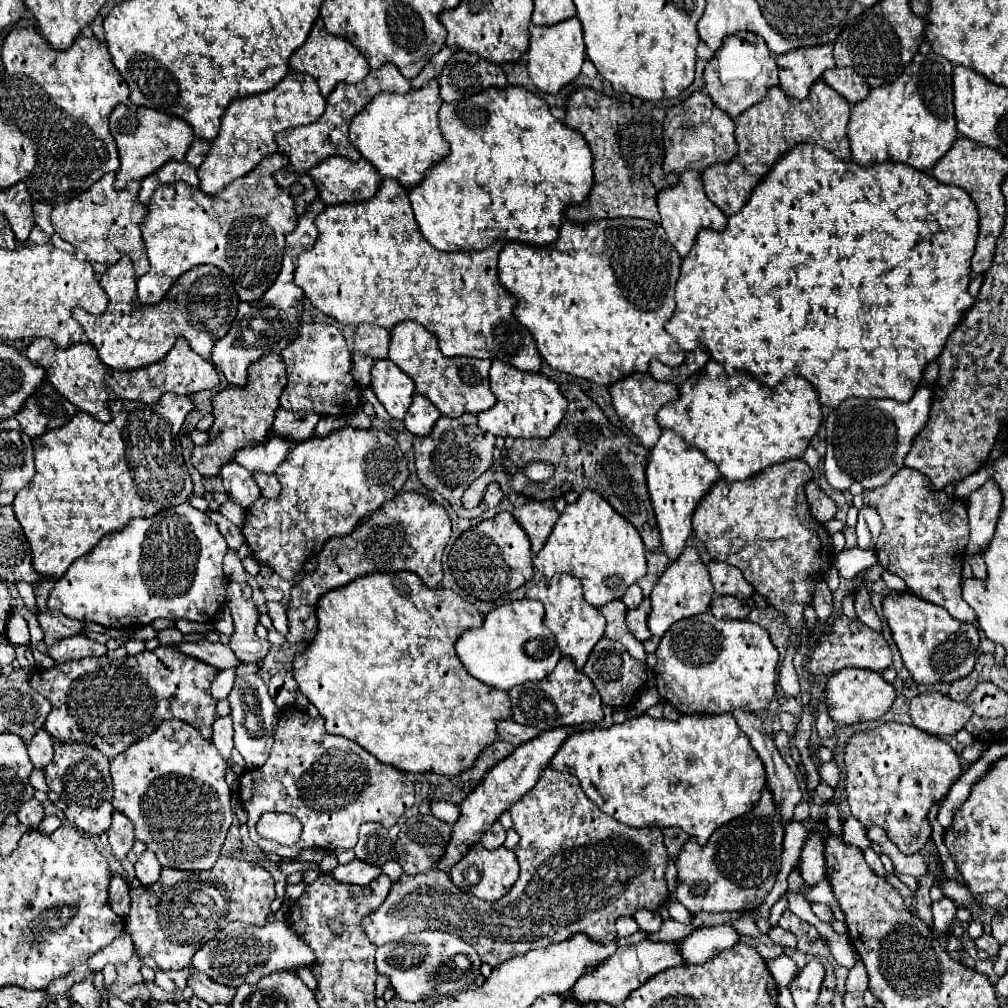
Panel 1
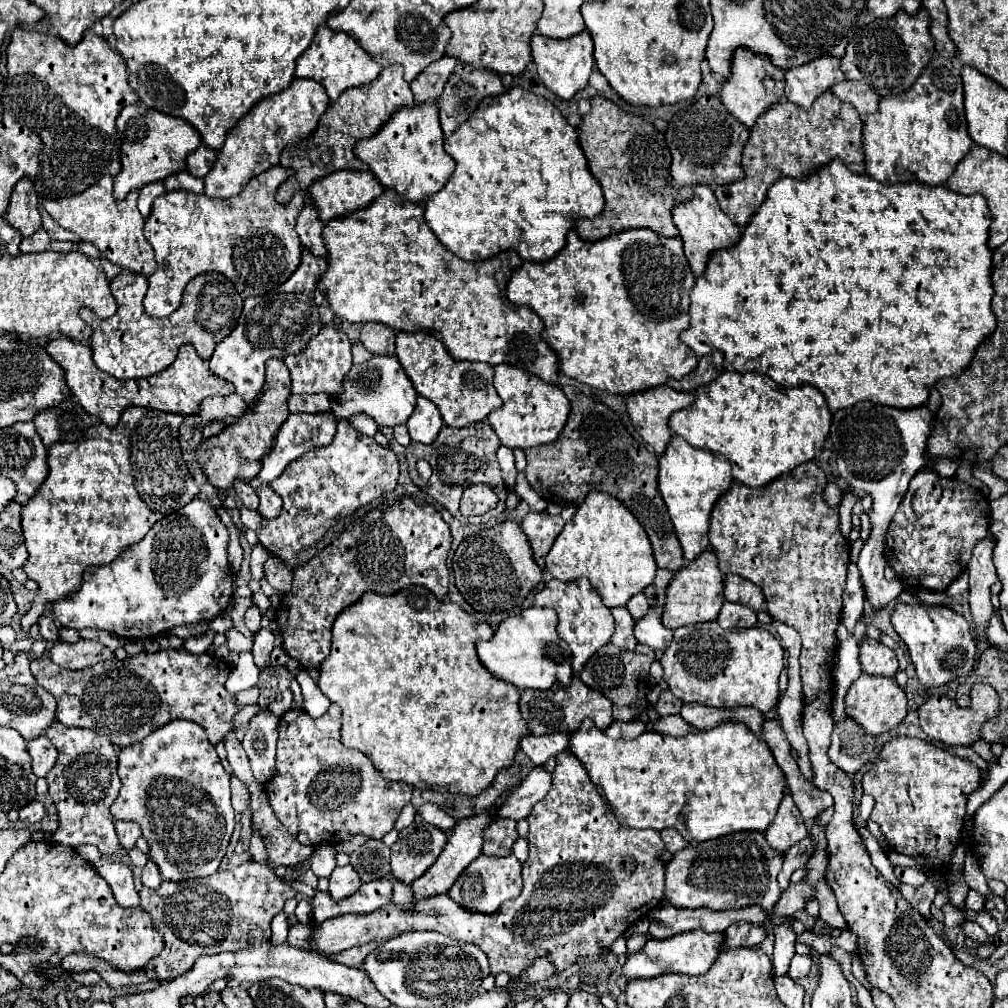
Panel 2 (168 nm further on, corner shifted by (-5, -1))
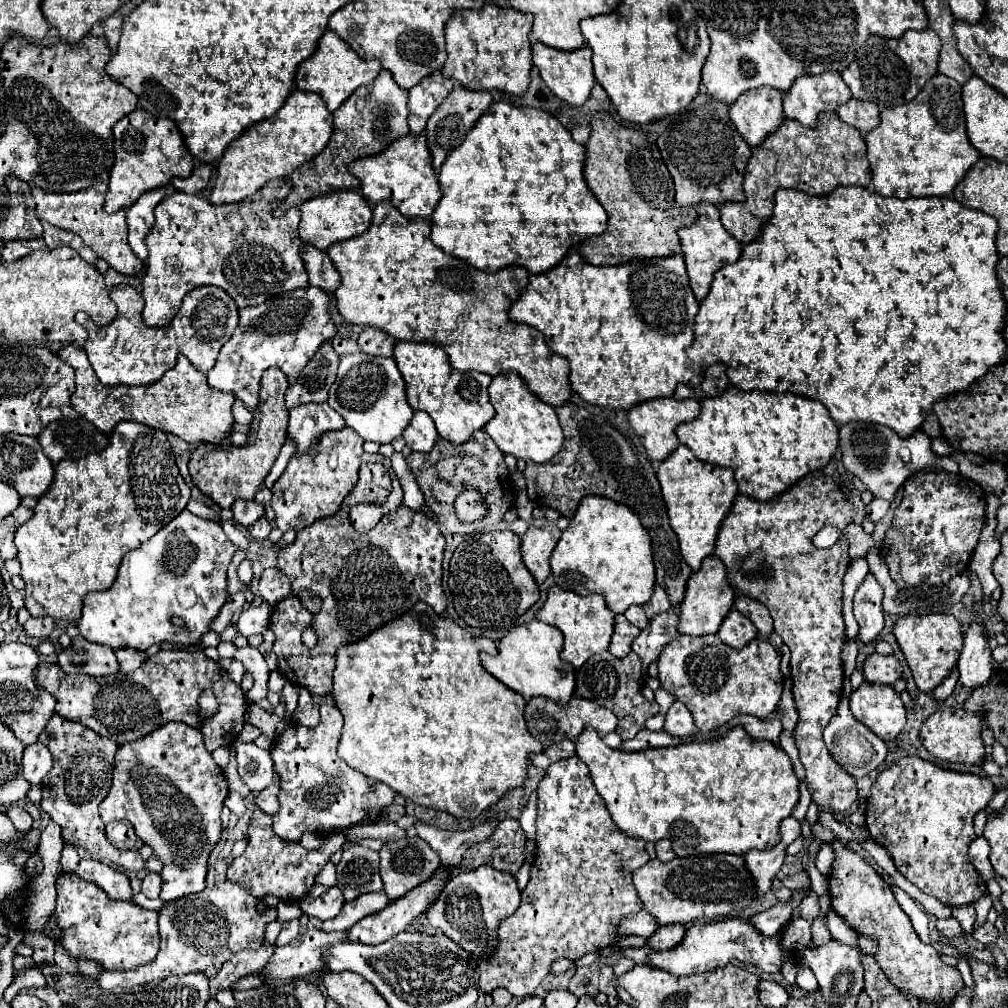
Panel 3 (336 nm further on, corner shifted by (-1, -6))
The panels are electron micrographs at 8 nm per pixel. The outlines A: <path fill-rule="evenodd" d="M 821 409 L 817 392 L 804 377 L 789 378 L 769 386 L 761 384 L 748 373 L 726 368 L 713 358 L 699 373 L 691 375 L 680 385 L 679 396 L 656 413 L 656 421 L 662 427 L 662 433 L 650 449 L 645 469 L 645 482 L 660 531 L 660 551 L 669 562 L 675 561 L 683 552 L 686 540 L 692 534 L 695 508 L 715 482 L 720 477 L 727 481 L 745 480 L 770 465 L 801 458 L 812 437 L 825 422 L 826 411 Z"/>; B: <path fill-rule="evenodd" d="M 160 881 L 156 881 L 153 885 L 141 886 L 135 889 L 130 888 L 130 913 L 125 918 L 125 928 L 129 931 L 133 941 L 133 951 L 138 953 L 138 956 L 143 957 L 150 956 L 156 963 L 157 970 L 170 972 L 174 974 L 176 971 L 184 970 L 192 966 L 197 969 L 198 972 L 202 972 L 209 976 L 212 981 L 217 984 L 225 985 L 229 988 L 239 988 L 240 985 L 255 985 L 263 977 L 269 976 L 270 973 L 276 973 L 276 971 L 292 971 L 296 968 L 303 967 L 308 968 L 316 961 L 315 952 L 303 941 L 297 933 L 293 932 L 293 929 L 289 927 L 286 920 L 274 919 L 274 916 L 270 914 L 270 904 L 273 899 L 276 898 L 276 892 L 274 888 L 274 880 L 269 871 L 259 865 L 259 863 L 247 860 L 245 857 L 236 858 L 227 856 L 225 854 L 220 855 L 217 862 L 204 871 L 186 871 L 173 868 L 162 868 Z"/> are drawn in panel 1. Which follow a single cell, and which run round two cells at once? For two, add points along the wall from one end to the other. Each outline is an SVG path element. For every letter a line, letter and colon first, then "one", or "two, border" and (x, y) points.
A: two, border (662, 428), (672, 428), (685, 441), (696, 446), (716, 467), (721, 476)
B: two, border (271, 915), (261, 925), (231, 920), (194, 954), (191, 959), (192, 965)

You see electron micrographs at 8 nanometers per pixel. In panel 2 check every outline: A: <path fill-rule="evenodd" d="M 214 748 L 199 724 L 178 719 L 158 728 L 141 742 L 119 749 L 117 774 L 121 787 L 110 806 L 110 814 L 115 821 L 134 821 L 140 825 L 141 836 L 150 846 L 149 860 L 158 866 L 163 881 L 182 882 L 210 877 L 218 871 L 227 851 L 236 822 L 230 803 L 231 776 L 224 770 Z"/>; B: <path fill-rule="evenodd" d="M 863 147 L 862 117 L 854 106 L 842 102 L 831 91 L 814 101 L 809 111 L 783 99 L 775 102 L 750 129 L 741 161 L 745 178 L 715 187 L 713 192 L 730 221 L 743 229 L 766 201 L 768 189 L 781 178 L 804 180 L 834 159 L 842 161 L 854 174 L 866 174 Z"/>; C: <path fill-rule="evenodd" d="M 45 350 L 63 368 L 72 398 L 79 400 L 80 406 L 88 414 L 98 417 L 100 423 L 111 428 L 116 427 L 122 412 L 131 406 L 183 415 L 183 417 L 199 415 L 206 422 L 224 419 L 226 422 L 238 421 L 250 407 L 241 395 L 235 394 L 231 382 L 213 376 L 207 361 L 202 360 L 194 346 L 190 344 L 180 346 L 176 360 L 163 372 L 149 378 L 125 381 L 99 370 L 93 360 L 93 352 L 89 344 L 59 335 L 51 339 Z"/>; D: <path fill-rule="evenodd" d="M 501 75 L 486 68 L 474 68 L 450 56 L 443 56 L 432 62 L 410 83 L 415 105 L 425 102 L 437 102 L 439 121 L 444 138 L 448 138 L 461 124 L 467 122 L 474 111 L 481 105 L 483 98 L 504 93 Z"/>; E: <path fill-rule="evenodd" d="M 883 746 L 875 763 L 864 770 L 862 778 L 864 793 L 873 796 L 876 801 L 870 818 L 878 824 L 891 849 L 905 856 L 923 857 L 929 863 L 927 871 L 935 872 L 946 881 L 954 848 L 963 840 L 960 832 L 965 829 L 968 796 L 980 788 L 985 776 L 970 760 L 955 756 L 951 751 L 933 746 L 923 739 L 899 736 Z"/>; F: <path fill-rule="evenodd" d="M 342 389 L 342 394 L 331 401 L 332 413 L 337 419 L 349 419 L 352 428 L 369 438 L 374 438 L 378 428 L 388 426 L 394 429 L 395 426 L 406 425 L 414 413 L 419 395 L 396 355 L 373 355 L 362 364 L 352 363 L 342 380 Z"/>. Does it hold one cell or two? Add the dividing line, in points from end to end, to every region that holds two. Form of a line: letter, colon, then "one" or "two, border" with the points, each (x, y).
A: one
B: one
C: two, border (234, 393), (208, 396), (200, 404), (199, 414)
D: two, border (459, 61), (443, 85), (437, 101)
E: one
F: two, border (348, 418), (355, 413), (365, 413), (378, 427)

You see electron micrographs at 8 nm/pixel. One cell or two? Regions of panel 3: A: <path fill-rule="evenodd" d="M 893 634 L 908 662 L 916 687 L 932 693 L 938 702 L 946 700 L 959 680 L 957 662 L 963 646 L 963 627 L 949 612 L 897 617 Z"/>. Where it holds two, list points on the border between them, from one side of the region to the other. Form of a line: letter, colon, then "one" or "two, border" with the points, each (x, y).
A: two, border (956, 668), (945, 679), (932, 692)

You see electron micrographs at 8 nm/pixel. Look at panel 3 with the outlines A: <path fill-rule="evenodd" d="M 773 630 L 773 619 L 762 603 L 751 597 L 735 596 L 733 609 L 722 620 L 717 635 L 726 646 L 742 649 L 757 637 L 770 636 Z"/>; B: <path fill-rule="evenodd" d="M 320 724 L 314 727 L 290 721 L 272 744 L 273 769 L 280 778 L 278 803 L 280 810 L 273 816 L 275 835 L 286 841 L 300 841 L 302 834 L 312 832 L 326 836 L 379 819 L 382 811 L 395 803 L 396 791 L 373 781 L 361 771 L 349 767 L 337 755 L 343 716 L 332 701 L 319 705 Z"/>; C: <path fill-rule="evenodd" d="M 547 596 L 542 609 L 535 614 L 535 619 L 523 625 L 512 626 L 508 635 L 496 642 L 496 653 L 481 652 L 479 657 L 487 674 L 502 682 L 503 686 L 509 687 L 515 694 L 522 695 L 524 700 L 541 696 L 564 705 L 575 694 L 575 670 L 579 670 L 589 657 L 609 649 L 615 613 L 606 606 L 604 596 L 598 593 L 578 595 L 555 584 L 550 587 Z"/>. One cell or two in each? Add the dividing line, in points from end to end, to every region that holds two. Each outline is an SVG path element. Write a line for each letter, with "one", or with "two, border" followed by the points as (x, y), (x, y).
A: two, border (733, 608), (739, 610), (755, 626), (760, 636)
B: one
C: two, border (535, 618), (553, 624), (563, 634), (560, 657), (575, 669)

